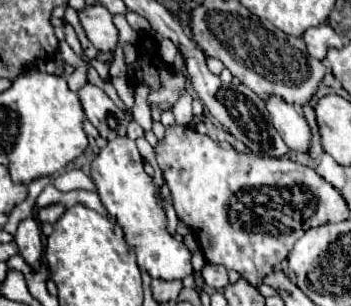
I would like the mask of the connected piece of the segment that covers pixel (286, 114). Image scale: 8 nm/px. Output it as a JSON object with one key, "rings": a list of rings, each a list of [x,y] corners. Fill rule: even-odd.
{"rings":[[[267,98],[265,100],[267,112],[271,116],[271,122],[275,126],[275,130],[281,134],[281,138],[285,140],[285,144],[293,150],[299,152],[309,152],[309,126],[303,118],[303,114],[299,112],[297,106],[291,106],[289,102],[283,102],[283,98]]]}

